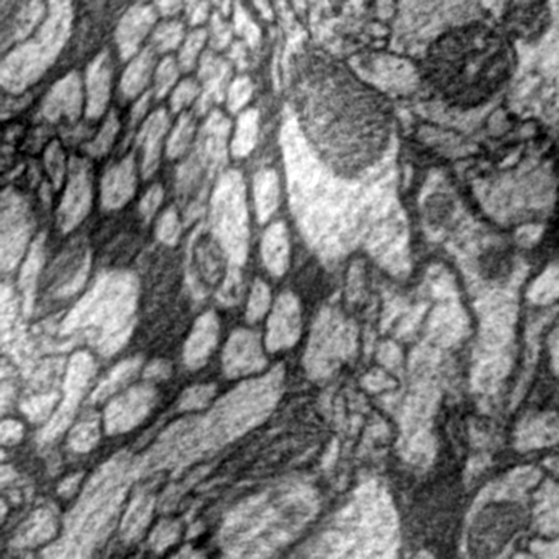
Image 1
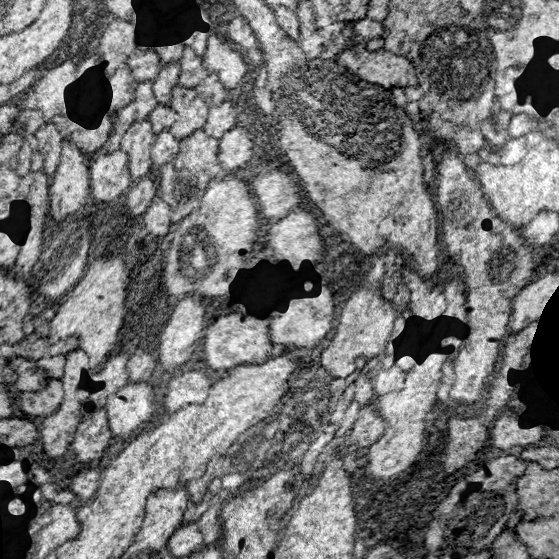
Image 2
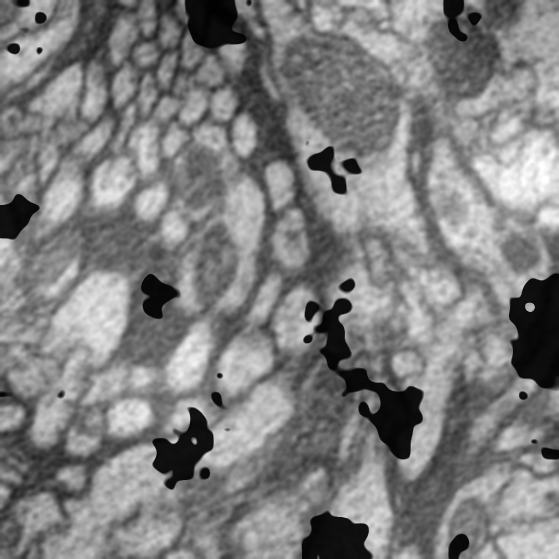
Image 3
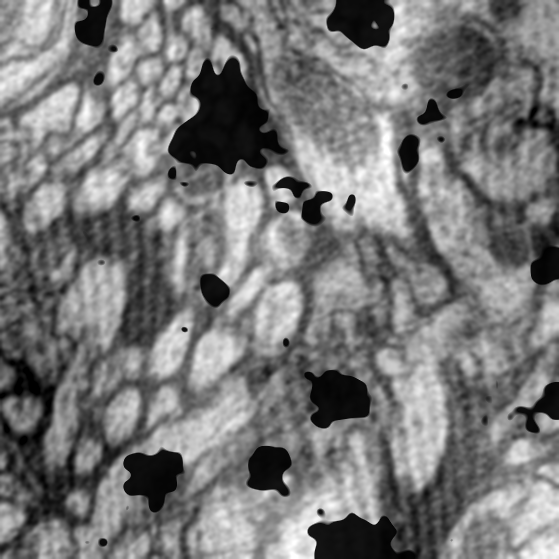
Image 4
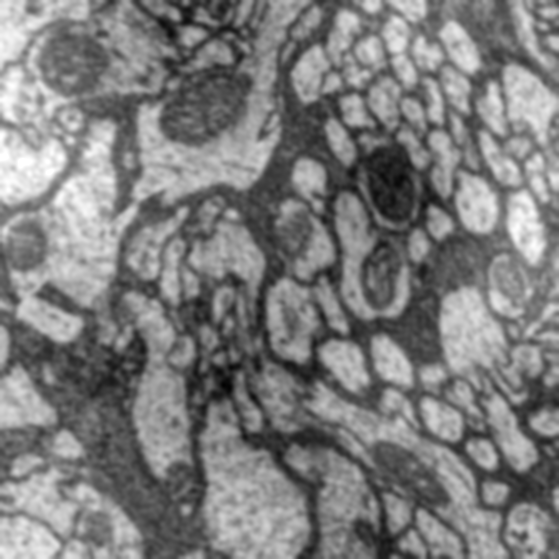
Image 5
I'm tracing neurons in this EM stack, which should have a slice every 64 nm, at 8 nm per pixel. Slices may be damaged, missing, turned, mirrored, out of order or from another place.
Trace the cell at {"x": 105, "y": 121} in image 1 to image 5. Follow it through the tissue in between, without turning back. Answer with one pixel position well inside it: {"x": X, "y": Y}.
{"x": 509, "y": 172}

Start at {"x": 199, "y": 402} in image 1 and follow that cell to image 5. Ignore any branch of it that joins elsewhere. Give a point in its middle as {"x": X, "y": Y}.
{"x": 391, "y": 400}

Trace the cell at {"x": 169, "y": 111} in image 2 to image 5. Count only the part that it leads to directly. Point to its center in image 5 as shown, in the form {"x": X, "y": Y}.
{"x": 414, "y": 110}

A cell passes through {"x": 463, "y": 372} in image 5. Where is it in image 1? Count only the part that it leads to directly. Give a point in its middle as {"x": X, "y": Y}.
{"x": 109, "y": 299}

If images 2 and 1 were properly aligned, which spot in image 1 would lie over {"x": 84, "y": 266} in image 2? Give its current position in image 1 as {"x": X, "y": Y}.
{"x": 89, "y": 278}

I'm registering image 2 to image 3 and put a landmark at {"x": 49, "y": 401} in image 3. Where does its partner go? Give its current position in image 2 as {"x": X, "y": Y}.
{"x": 55, "y": 414}

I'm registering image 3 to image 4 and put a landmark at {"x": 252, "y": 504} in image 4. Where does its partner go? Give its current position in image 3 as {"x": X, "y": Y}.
{"x": 296, "y": 496}

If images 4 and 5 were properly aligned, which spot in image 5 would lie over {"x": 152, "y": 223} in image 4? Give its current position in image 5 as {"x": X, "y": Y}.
{"x": 429, "y": 248}

